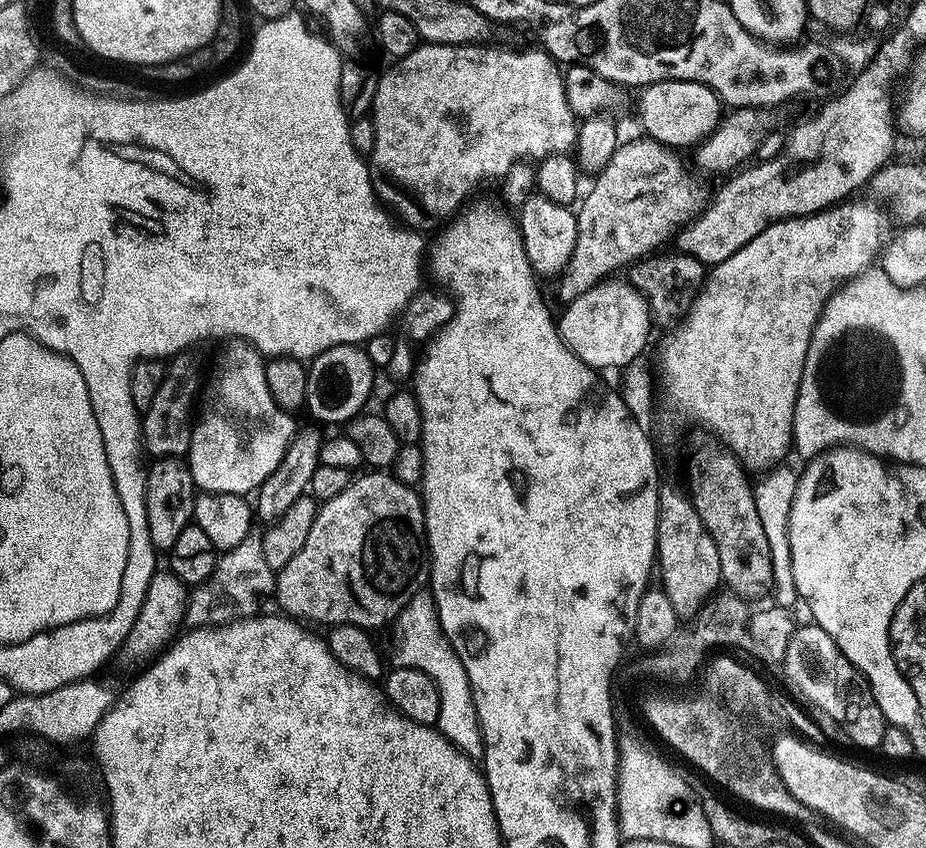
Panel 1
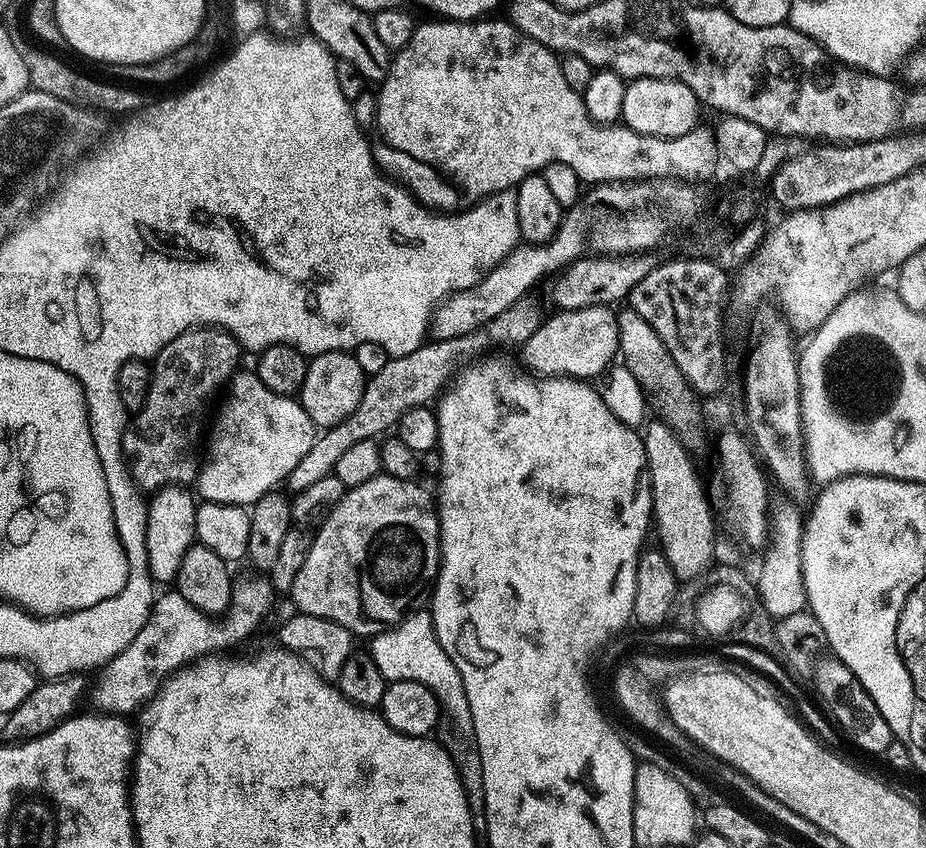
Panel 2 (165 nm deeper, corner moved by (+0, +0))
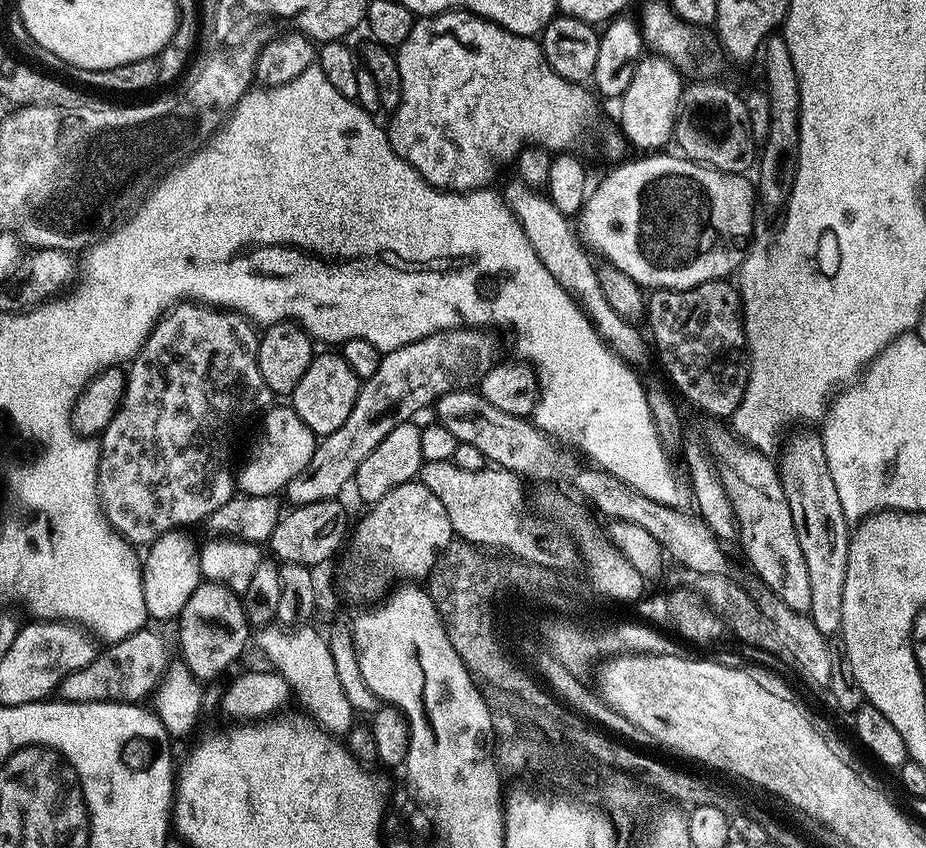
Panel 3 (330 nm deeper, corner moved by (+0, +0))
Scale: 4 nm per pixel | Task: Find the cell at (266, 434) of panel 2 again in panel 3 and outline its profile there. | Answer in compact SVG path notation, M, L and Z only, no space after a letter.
M291 406L272 408L264 416L264 429L248 456L248 461L238 468L238 488L245 496L275 496L283 493L283 488L299 472L308 472L318 438L302 422L302 418Z

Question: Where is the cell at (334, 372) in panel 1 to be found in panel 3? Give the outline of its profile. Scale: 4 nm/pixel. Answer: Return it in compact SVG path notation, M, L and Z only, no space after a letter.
M324 350L321 354L313 355L310 366L306 374L302 374L302 382L290 395L291 407L306 422L308 429L312 431L317 438L323 438L334 434L346 418L350 418L350 410L354 410L354 402L360 393L362 381L350 370L343 354L336 350Z

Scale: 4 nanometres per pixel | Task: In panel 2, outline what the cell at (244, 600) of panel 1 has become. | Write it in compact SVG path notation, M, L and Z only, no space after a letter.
M262 578L256 579L260 580L244 580L241 584L239 581L233 587L232 604L219 622L215 622L190 606L186 602L186 598L182 598L179 590L161 591L164 593L161 596L159 593L153 599L152 611L148 613L148 621L142 626L142 630L138 630L134 642L130 642L130 646L126 646L126 650L119 652L103 667L102 673L104 672L104 674L96 688L96 704L100 707L97 709L104 714L129 714L128 712L142 707L144 703L145 707L173 674L180 672L185 666L215 653L212 652L215 648L232 648L239 640L246 639L263 622L264 615L272 608L272 596L274 597L271 583Z

